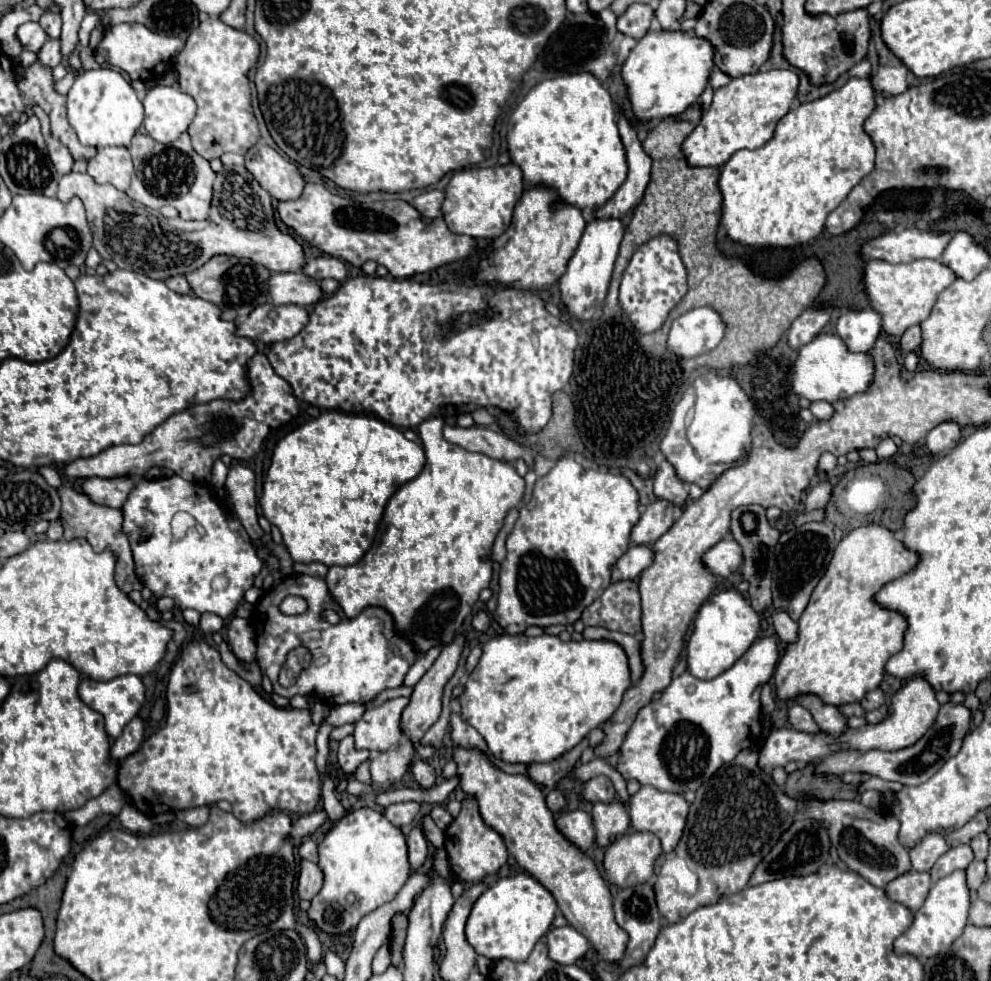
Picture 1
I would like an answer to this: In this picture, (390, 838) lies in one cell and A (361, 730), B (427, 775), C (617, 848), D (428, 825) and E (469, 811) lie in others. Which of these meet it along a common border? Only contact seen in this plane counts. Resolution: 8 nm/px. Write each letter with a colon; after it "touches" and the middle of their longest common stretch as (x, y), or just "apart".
A: apart
B: apart
C: apart
D: apart
E: apart

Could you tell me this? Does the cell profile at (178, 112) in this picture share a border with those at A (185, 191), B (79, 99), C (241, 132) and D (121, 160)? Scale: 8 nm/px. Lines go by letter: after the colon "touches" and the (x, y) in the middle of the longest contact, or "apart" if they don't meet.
A: touches (160, 141)
B: touches (143, 108)
C: touches (195, 103)
D: apart

